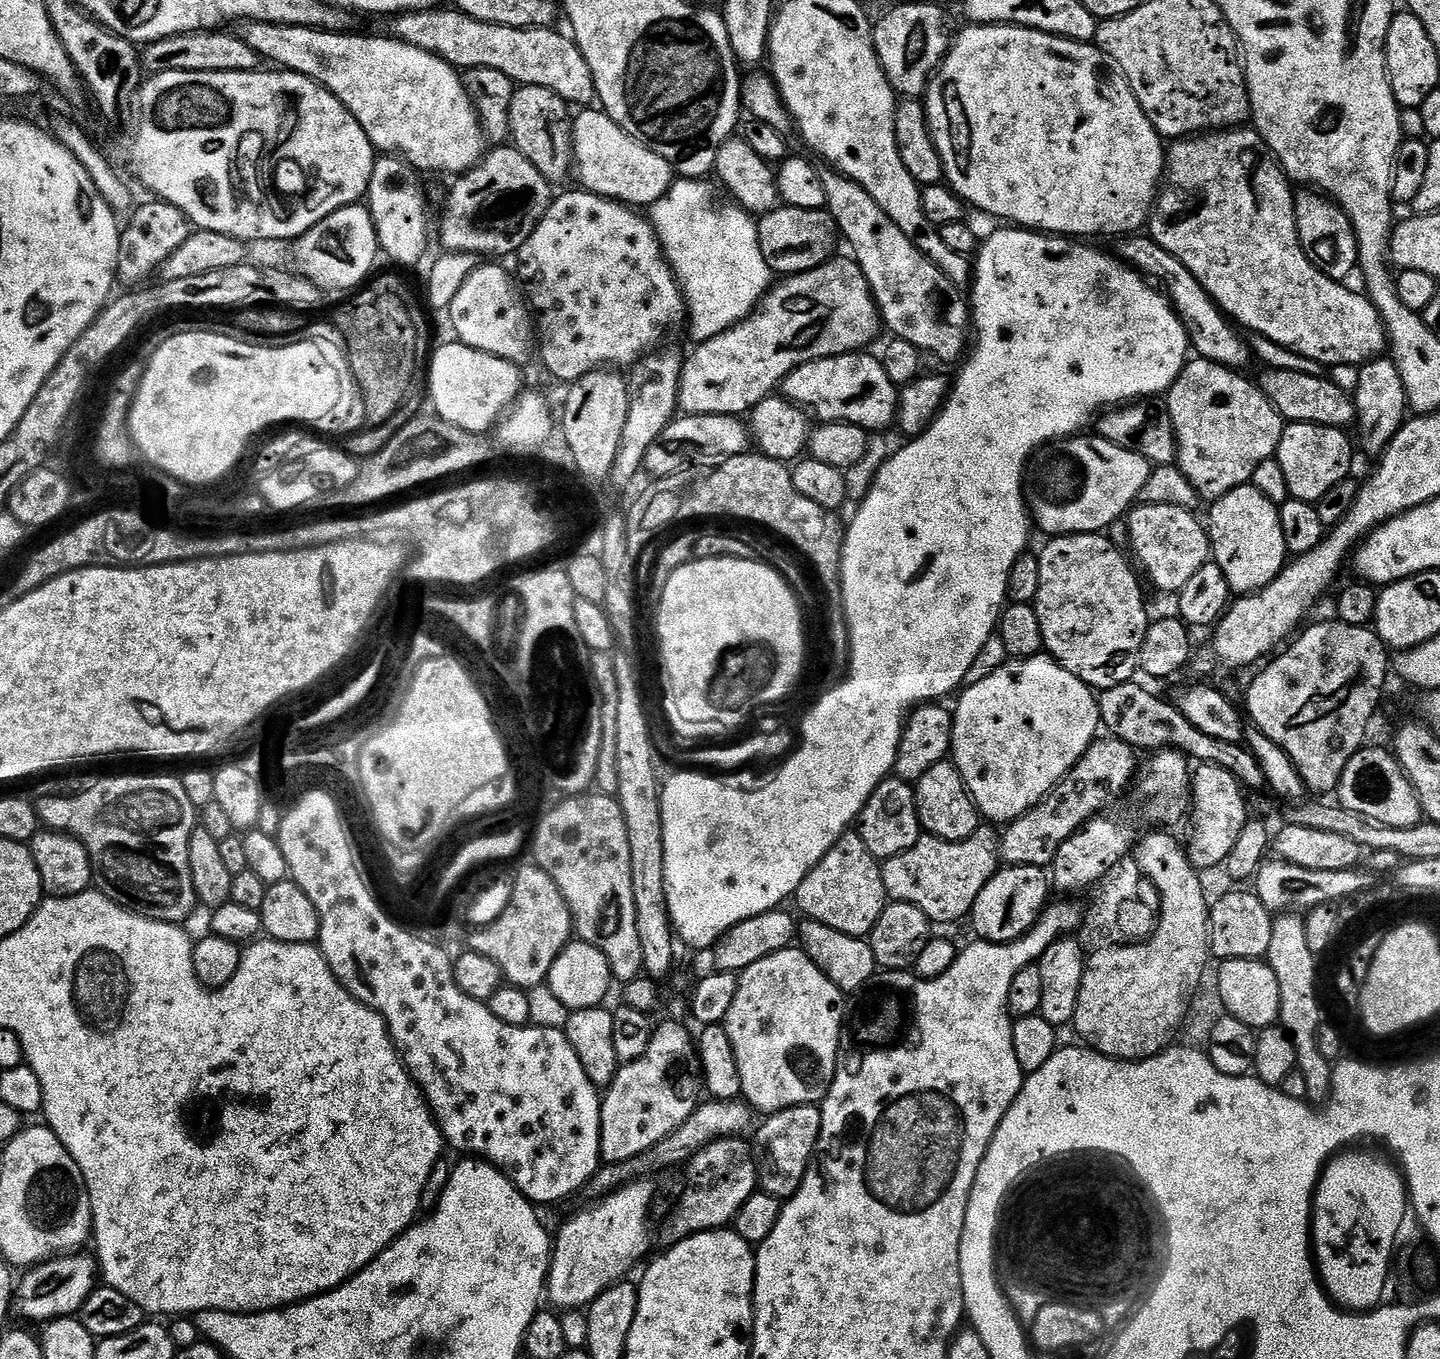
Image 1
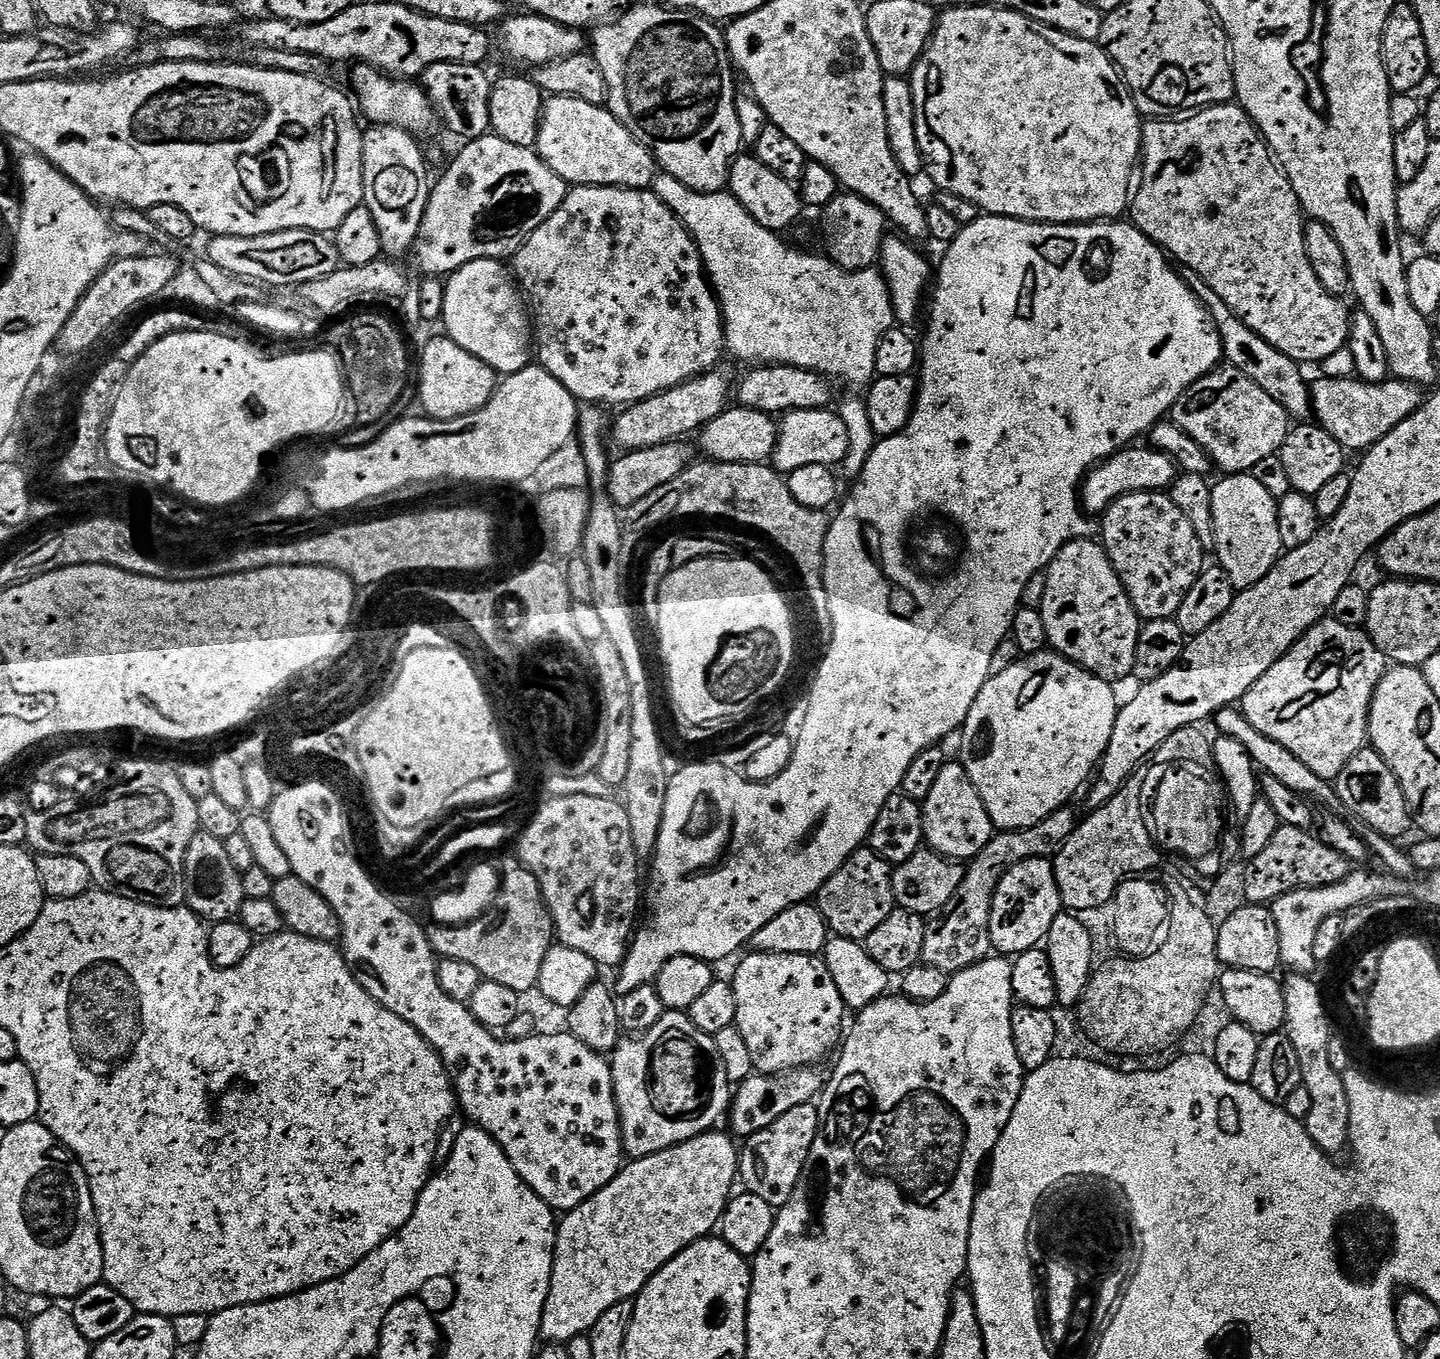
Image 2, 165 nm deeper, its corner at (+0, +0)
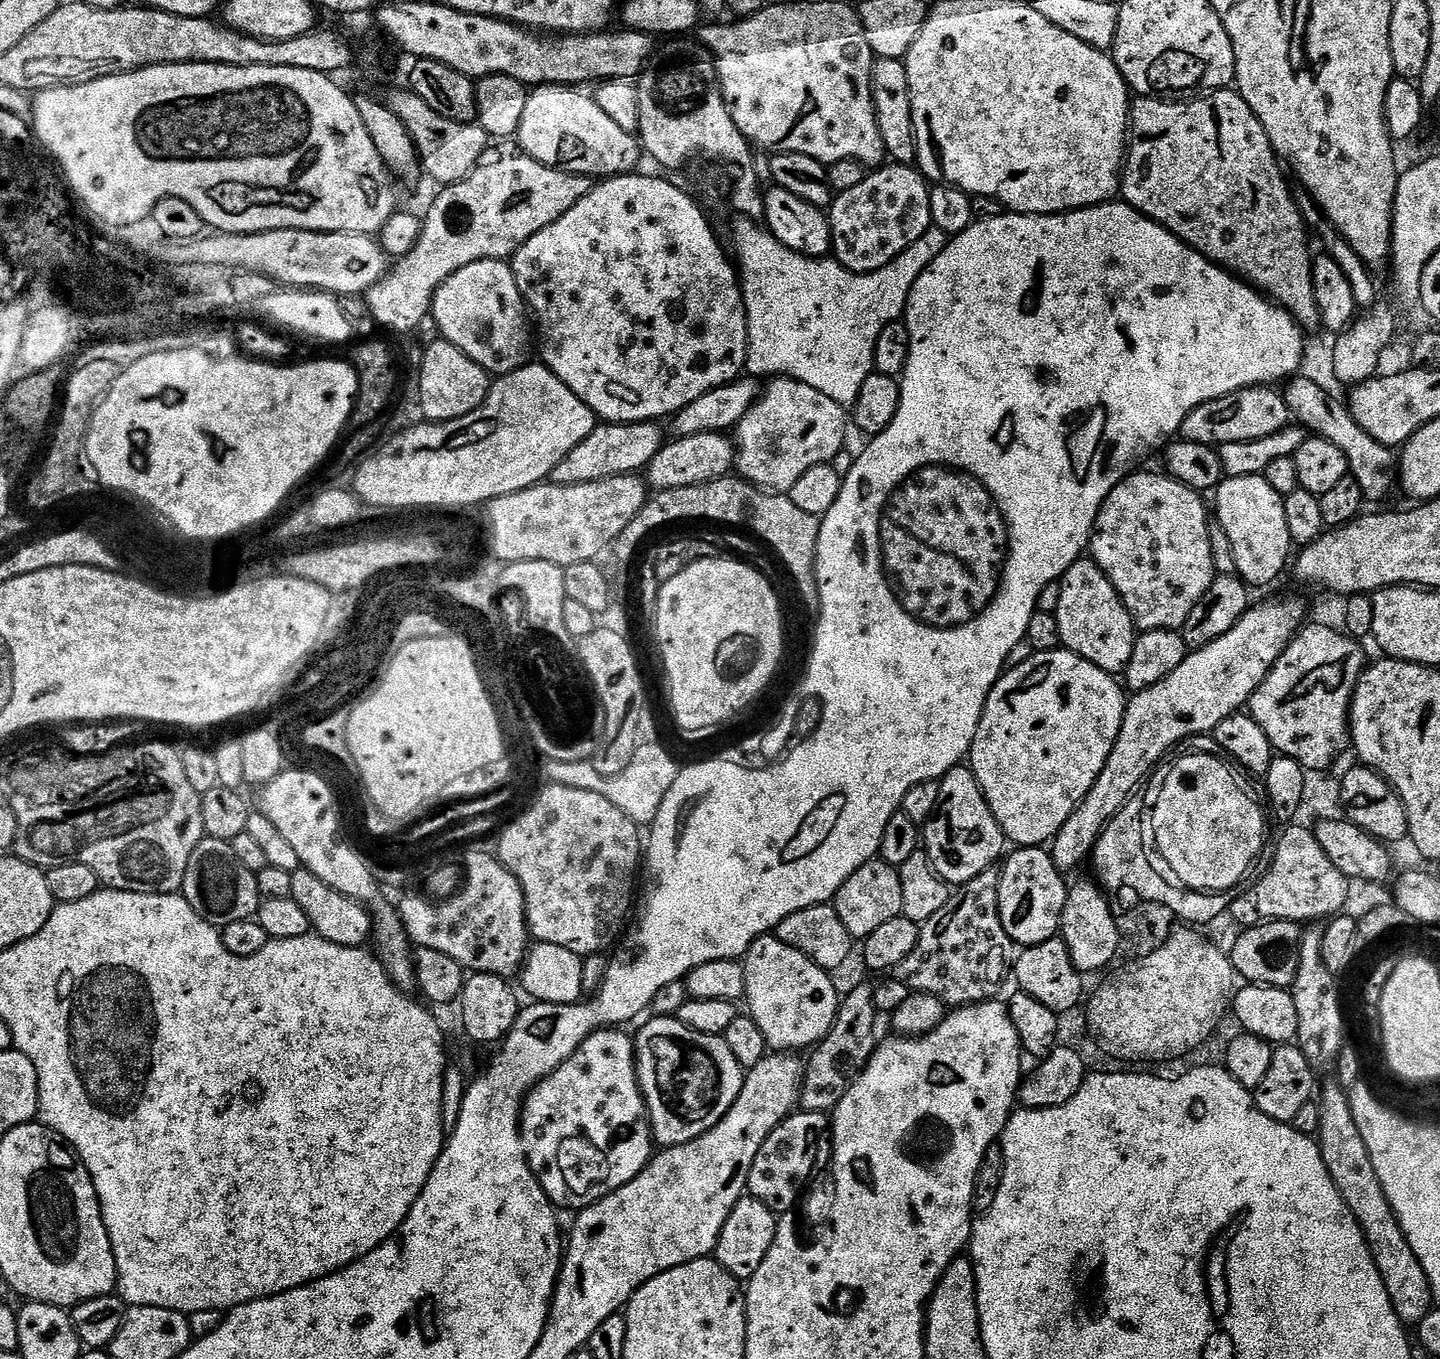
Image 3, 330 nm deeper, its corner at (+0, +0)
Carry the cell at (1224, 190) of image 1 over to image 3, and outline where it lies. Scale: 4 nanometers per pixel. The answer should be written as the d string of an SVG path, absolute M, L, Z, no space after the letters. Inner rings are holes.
M1221 90L1205 95L1203 98L1192 98L1187 102L1169 102L1164 98L1136 98L1130 104L1130 147L1126 152L1126 159L1122 169L1122 200L1131 208L1137 208L1141 214L1158 222L1166 230L1170 230L1190 245L1196 252L1200 252L1207 260L1212 260L1229 272L1248 281L1254 288L1260 289L1265 296L1279 303L1296 319L1297 324L1305 333L1311 334L1315 328L1321 327L1318 302L1314 298L1314 282L1312 281L1313 253L1308 253L1308 236L1304 215L1298 210L1293 189L1288 189L1280 168L1276 165L1278 153L1273 148L1266 130L1260 119L1250 110L1250 106L1240 97L1239 91Z

